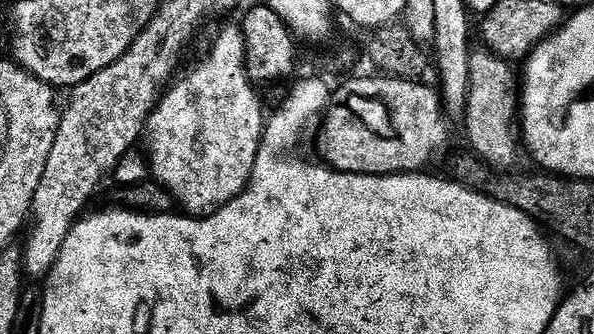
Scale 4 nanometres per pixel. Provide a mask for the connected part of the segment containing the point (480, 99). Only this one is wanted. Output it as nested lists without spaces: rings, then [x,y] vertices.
[[[485,46],[470,51],[470,94],[468,107],[465,111],[467,124],[466,132],[469,134],[469,144],[474,148],[476,155],[486,164],[498,170],[513,170],[521,160],[523,153],[523,128],[519,123],[519,76],[513,73],[514,65],[510,61],[499,57]]]

